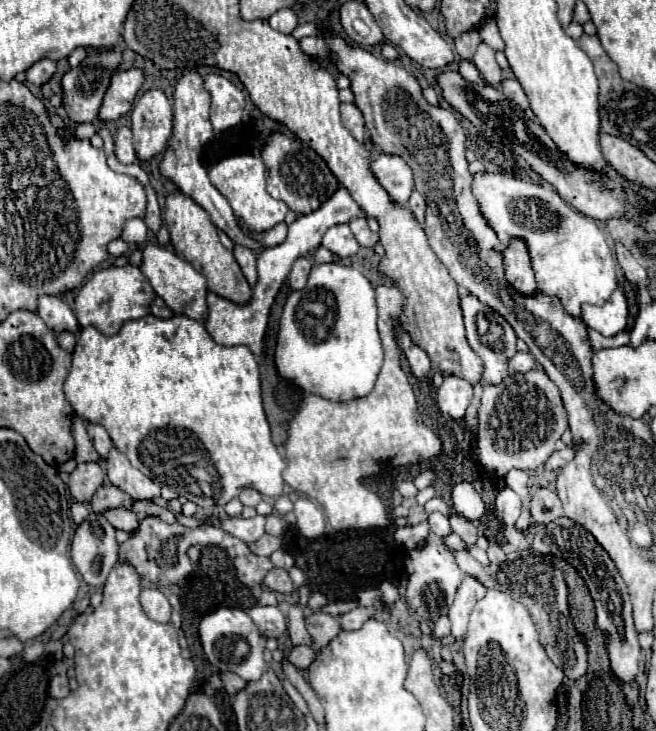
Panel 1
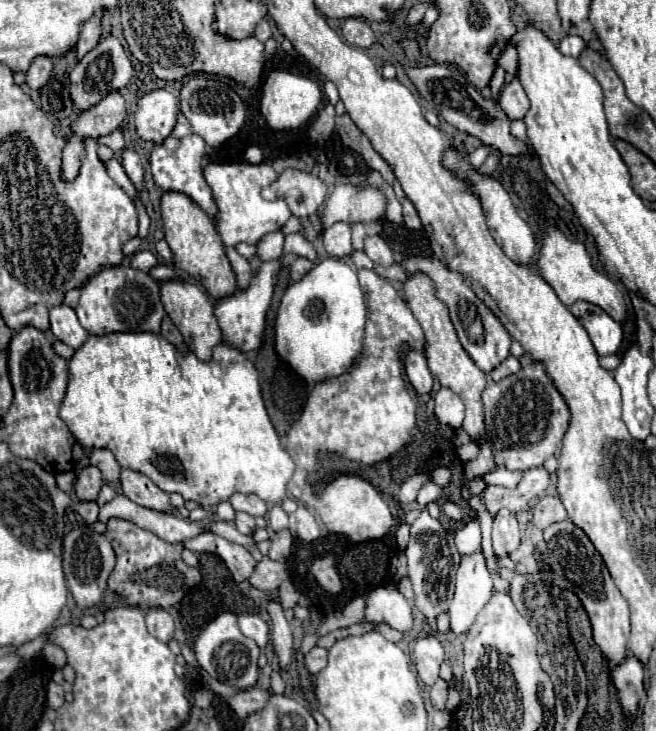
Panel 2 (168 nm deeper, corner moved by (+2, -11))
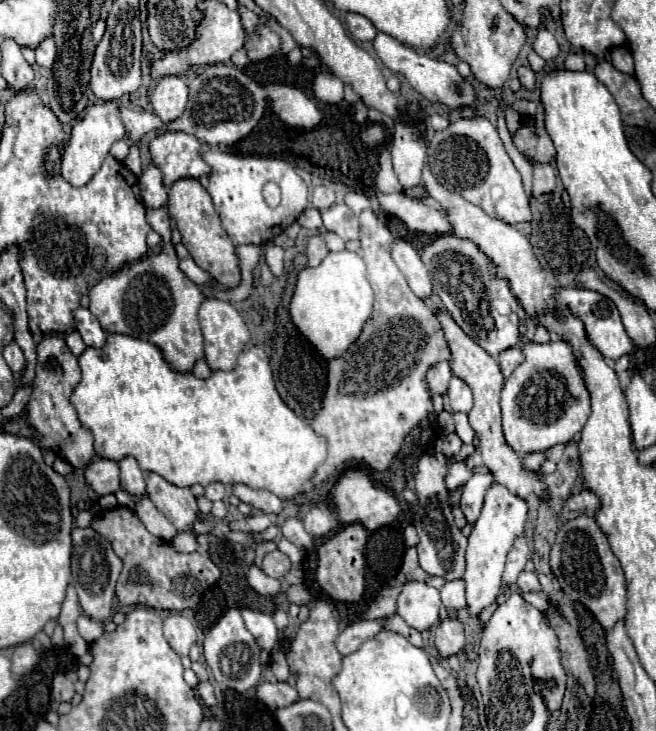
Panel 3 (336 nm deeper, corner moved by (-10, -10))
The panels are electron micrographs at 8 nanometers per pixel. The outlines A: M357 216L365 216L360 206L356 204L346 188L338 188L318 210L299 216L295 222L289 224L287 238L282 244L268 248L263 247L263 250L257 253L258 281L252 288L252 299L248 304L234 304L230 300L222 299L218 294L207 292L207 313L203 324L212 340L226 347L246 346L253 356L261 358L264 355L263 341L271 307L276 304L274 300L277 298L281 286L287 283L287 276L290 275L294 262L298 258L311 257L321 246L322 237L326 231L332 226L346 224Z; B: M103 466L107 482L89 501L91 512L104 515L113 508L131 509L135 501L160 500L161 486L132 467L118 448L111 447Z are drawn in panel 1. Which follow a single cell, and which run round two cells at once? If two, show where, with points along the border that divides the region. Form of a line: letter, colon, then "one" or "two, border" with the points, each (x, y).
A: one
B: two, border (107, 481), (125, 491), (134, 501)

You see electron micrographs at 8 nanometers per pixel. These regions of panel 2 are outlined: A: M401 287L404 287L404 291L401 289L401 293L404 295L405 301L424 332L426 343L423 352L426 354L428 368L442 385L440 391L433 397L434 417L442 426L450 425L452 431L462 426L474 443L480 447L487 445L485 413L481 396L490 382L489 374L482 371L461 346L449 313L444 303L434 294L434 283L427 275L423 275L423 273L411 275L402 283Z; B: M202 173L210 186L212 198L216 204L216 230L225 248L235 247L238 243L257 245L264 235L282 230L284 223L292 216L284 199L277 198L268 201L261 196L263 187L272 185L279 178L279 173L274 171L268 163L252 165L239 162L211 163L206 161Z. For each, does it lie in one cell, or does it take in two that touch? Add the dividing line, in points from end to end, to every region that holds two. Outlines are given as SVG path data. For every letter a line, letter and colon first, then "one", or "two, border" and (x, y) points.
A: two, border (442, 386), (451, 388), (463, 403), (464, 415), (462, 425)
B: one

